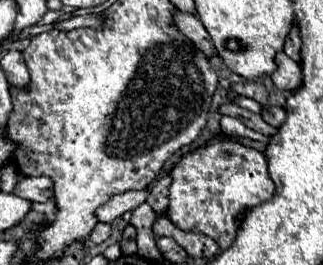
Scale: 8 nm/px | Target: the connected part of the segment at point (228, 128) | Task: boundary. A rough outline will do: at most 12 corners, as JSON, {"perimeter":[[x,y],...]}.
{"perimeter":[[222,115],[221,131],[265,145],[268,137],[249,129],[239,119]]}

